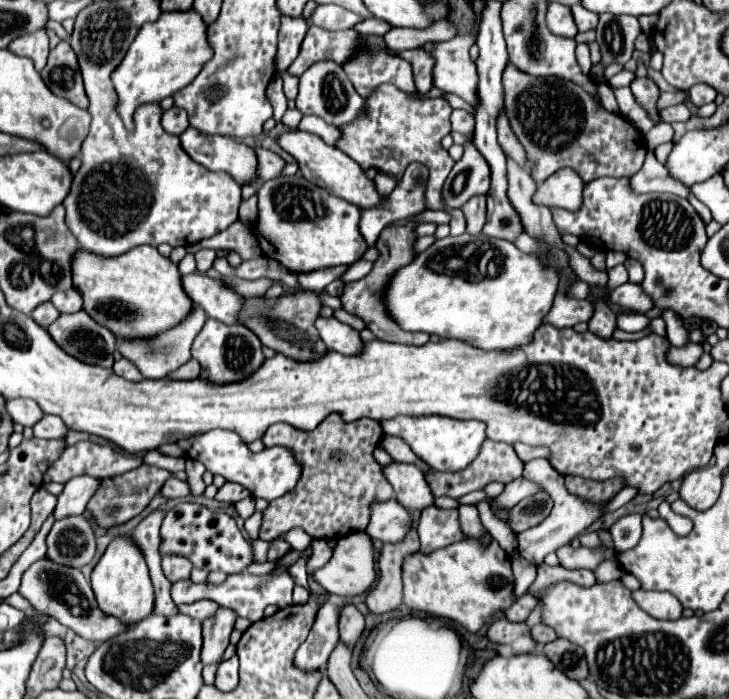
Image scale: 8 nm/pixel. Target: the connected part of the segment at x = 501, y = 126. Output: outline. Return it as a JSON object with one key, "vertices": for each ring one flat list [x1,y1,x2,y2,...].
{"vertices":[[502,111,500,117,496,119,496,131,498,131,498,141,500,141,500,147,504,149,504,153,508,153,508,157,512,157,516,163,524,165,526,161,526,151,524,147,520,145,520,141,516,139,514,131,510,129,510,121,506,117,506,113]]}

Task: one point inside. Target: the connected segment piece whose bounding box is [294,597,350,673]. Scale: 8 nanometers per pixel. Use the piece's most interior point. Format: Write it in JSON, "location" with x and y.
{"location":[312,655]}

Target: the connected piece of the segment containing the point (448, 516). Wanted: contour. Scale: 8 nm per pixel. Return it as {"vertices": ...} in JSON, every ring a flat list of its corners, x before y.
{"vertices":[[430,505,420,515,418,533,420,533,422,553,430,553,438,547,446,547,450,543,462,541,464,533,460,529,458,509,438,509]]}

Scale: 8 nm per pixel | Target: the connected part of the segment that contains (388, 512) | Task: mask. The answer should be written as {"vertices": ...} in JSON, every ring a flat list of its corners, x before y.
{"vertices":[[388,499,388,501,372,503,366,533,372,539,396,543,404,537,404,533,408,533,410,523,412,521,408,517,408,511,396,499]]}

